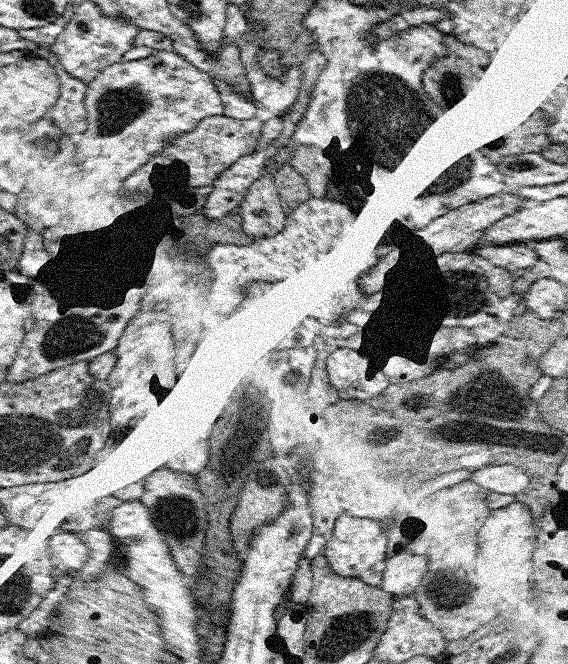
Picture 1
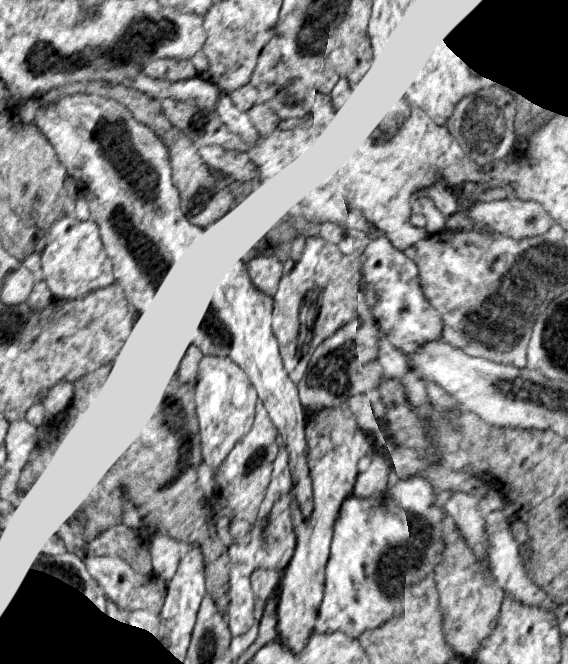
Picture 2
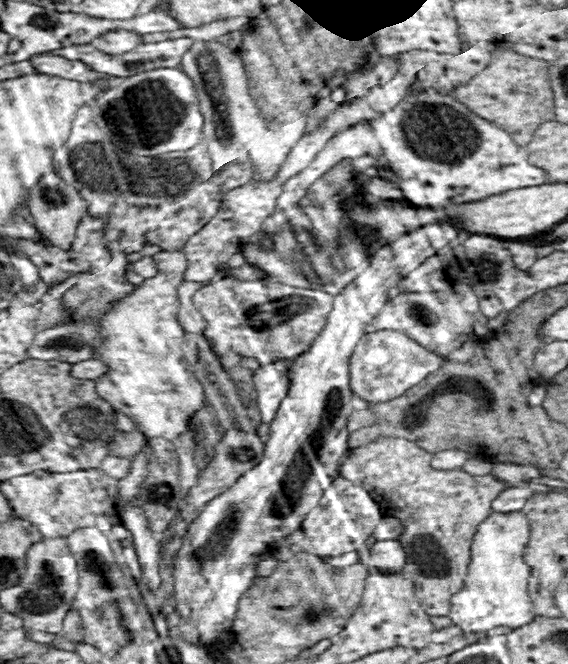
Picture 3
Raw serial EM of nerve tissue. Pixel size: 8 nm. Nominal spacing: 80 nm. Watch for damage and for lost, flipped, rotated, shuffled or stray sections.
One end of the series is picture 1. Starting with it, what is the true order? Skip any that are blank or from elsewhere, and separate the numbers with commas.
1, 3, 2

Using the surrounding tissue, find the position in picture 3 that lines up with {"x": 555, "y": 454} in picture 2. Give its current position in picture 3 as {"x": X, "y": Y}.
{"x": 263, "y": 80}

